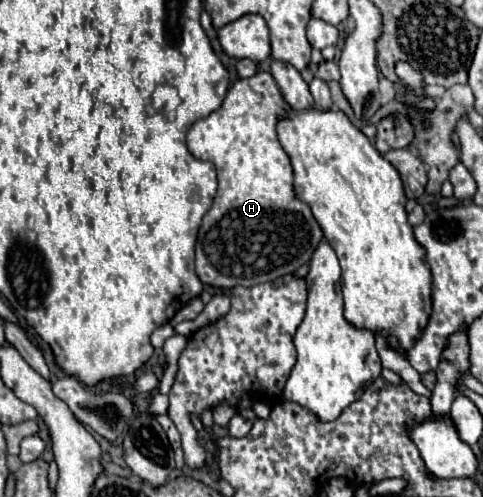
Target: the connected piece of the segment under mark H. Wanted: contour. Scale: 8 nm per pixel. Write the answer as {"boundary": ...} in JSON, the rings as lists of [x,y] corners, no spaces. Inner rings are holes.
{"boundary":[[[256,72],[250,78],[238,80],[226,94],[222,106],[206,118],[200,118],[188,130],[188,150],[198,160],[210,160],[218,172],[218,192],[214,204],[202,220],[196,242],[196,274],[202,284],[218,290],[234,286],[252,288],[262,282],[272,282],[292,274],[302,264],[308,264],[312,252],[322,240],[322,230],[306,202],[298,200],[292,190],[292,164],[276,136],[276,118],[286,108],[284,98],[270,72]]]}

